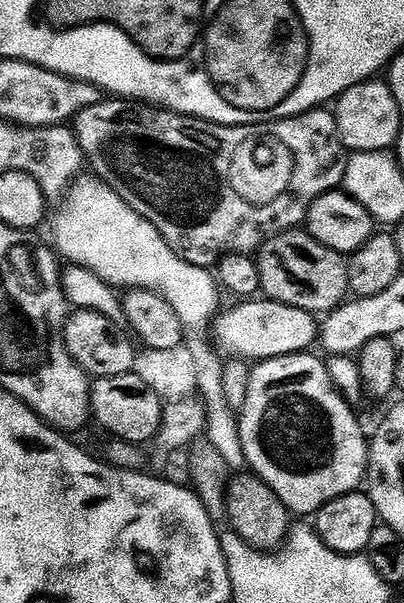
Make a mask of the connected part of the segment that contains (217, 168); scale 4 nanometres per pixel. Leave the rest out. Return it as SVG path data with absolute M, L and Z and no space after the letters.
M101 101L82 109L74 120L74 134L80 148L84 150L85 156L89 160L105 159L130 186L136 190L136 195L140 199L145 199L154 210L160 215L165 215L172 223L177 223L184 230L184 235L188 238L188 243L192 246L195 255L195 262L201 265L208 265L213 262L214 256L206 253L205 248L216 247L212 239L208 239L208 223L212 223L212 195L220 199L220 195L233 195L234 187L230 187L228 181L228 169L234 167L236 155L238 161L248 161L252 155L256 157L254 165L256 167L274 167L278 163L288 163L290 165L290 179L286 183L286 193L296 191L298 181L302 179L298 175L300 167L326 167L322 185L331 185L335 188L344 178L344 168L346 166L346 148L344 140L341 138L334 143L334 161L328 161L326 165L326 151L320 145L320 139L316 143L302 143L298 153L280 137L280 133L274 133L274 121L257 121L253 127L223 127L217 123L207 123L204 119L192 119L188 115L180 115L176 111L167 109L157 109L151 105L129 105L124 101Z

